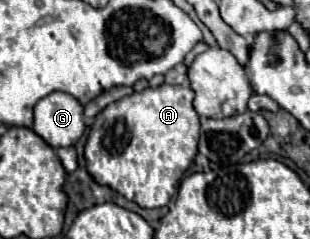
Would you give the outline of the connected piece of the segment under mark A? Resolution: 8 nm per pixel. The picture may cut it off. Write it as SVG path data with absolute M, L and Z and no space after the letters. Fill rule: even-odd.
M161 85L105 107L95 117L85 145L89 175L143 209L165 207L197 155L199 115L193 109L193 97L189 85Z

